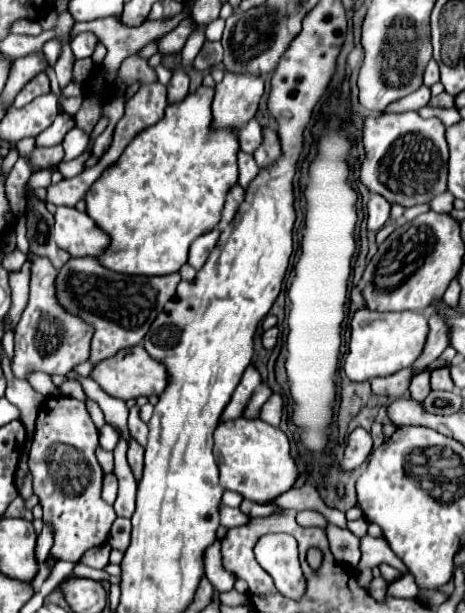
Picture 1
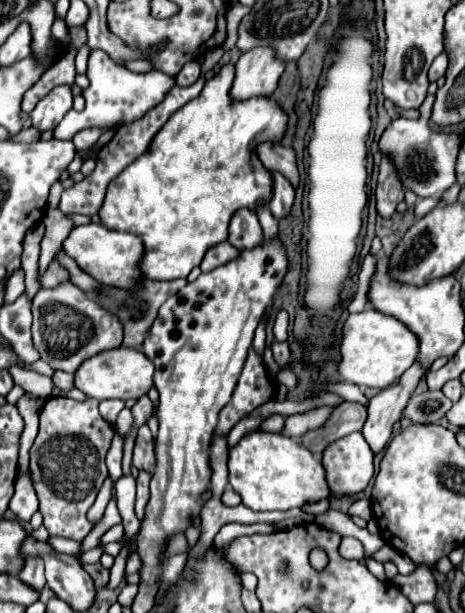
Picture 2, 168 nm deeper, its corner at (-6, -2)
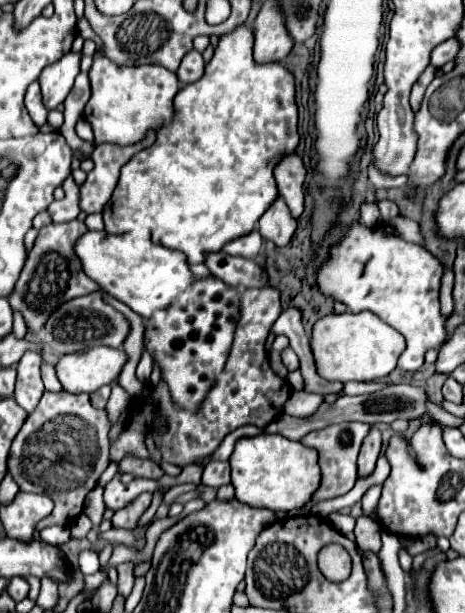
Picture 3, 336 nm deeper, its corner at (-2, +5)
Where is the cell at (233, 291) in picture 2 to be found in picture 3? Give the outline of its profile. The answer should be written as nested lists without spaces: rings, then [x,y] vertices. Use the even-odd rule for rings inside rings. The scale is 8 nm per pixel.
[[[213,275],[197,277],[177,301],[155,311],[145,323],[145,349],[161,369],[161,379],[167,383],[171,399],[187,415],[199,411],[225,367],[233,333],[241,317],[243,293],[245,285],[231,287]]]

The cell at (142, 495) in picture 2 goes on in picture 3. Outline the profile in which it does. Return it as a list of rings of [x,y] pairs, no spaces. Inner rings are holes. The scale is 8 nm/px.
[[[141,493],[137,499],[133,499],[129,505],[125,505],[123,509],[115,511],[113,515],[113,527],[123,527],[123,529],[135,529],[137,519],[141,517],[141,513],[151,505],[153,493]]]

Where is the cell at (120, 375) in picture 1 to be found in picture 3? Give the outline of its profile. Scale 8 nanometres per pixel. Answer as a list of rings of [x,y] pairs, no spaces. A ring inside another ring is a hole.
[[[91,347],[83,353],[63,355],[55,367],[57,377],[69,393],[93,393],[119,379],[127,353],[113,347]]]

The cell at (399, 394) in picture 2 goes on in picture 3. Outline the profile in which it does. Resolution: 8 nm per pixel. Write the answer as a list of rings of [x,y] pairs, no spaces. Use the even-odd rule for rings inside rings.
[[[371,427],[369,435],[363,441],[361,453],[359,453],[359,463],[357,463],[359,465],[359,477],[365,477],[373,471],[375,461],[379,457],[379,451],[381,451],[381,431],[377,427]]]

